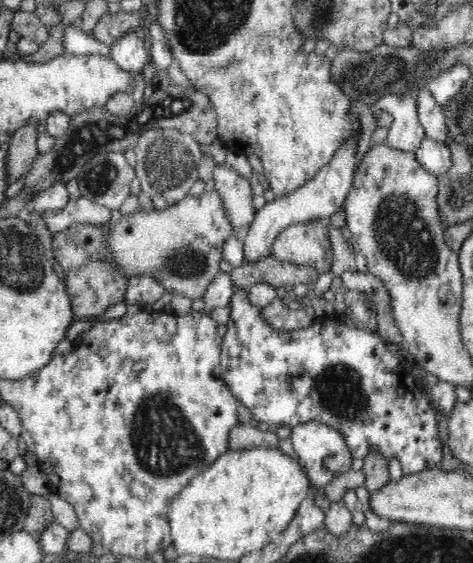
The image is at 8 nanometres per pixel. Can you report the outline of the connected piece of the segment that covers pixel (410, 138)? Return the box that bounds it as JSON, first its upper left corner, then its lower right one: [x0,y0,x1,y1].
[372,94,426,152]

